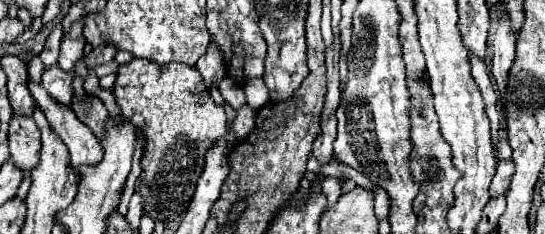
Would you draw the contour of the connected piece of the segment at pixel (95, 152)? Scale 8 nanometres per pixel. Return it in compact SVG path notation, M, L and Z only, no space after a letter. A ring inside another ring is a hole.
M28 80L28 88L38 108L42 108L42 112L46 114L50 128L66 144L76 176L80 176L82 166L98 166L98 162L102 162L102 146L96 140L96 136L90 132L90 128L78 120L72 108L60 106L54 98L50 98L40 84Z

